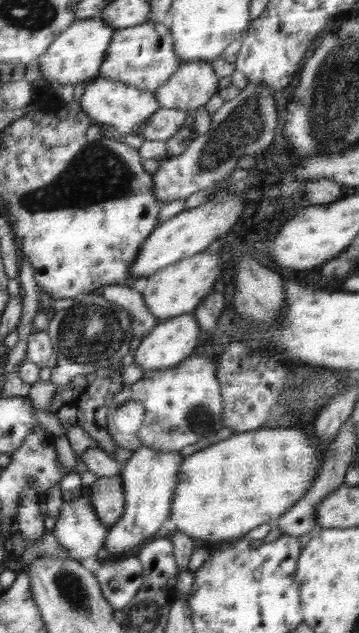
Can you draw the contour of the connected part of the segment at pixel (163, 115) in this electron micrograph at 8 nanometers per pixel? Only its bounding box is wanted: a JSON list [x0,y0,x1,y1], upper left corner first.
[133,107,187,141]

